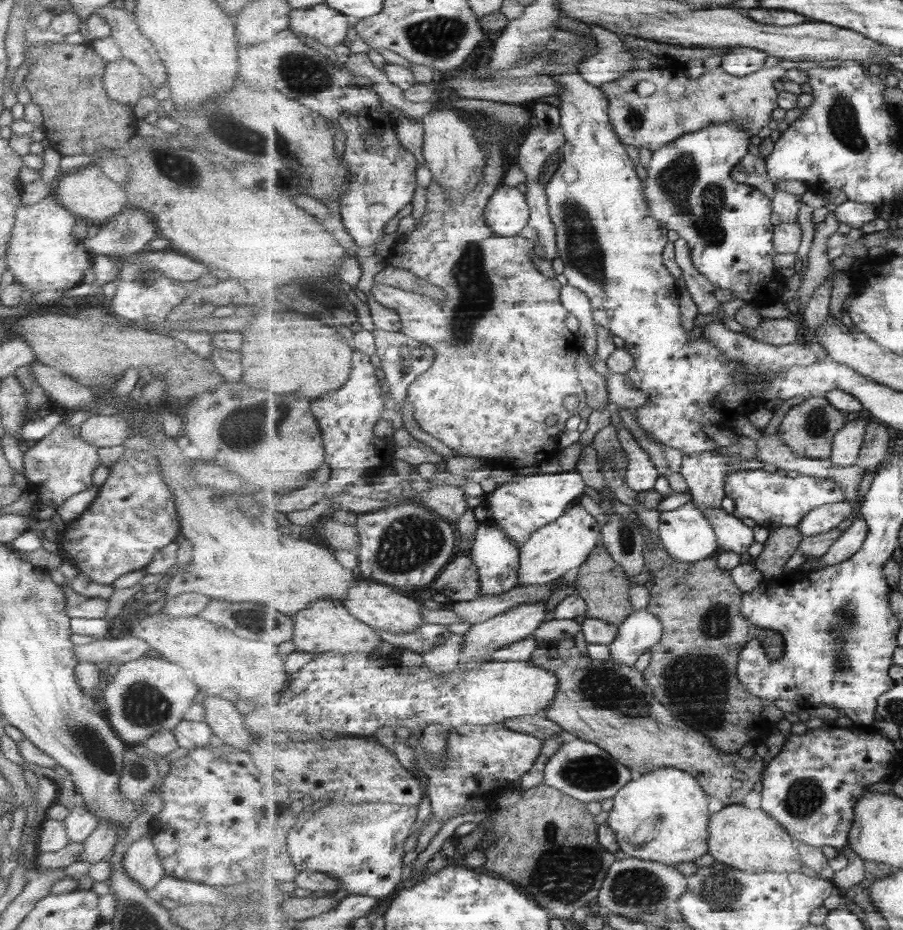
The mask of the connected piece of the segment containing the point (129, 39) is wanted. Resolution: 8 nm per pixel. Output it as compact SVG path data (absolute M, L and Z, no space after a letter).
M111 5L94 10L109 26L120 57L132 62L154 89L166 84L166 72L153 45L143 36L131 12Z

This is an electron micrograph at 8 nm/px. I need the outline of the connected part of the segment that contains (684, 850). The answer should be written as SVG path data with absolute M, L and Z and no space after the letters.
M660 768L645 775L636 775L635 779L613 798L613 806L608 814L607 824L614 830L621 851L631 857L657 861L675 867L676 864L682 862L694 863L697 858L710 852L709 796L697 778L689 772L684 772L683 769Z

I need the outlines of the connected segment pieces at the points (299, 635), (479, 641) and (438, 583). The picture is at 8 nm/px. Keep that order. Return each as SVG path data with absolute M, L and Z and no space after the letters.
M323 599L293 616L295 621L294 639L291 647L297 651L323 654L369 654L377 656L377 648L383 644L379 631L365 624L354 615L340 600Z
M538 600L537 602L520 604L509 612L471 626L467 633L461 637L464 639L462 642L462 661L482 659L483 656L498 650L498 648L509 646L533 635L539 626L545 622L545 616L547 616L547 604L545 602L546 600Z
M469 552L458 553L429 587L449 596L454 602L475 600L482 596L481 575Z

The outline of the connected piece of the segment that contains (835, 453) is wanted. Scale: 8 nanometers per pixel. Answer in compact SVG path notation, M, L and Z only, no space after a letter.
M857 419L847 423L834 439L830 459L837 466L851 466L859 461L860 450L865 443L869 420Z

